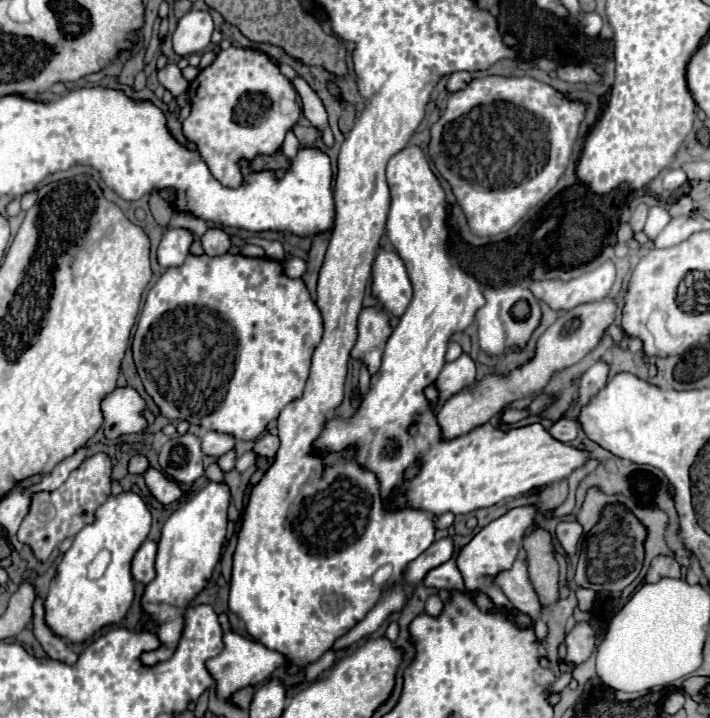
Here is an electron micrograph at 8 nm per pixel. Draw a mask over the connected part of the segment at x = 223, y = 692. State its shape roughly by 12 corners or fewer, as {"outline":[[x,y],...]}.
{"outline":[[218,615],[224,650],[208,660],[220,698],[268,680],[284,654],[234,634]]}

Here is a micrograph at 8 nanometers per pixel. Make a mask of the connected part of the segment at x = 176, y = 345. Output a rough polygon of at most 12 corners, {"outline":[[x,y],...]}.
{"outline":[[222,254],[148,292],[138,376],[170,420],[256,440],[300,398],[322,314]]}

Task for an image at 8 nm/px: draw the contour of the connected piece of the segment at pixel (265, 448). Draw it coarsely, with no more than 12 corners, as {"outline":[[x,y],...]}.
{"outline":[[264,434],[254,444],[258,456],[272,458],[280,448],[274,434]]}

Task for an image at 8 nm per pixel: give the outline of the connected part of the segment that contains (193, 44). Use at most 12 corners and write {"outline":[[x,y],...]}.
{"outline":[[206,10],[186,12],[172,34],[178,56],[210,46],[214,22]]}

